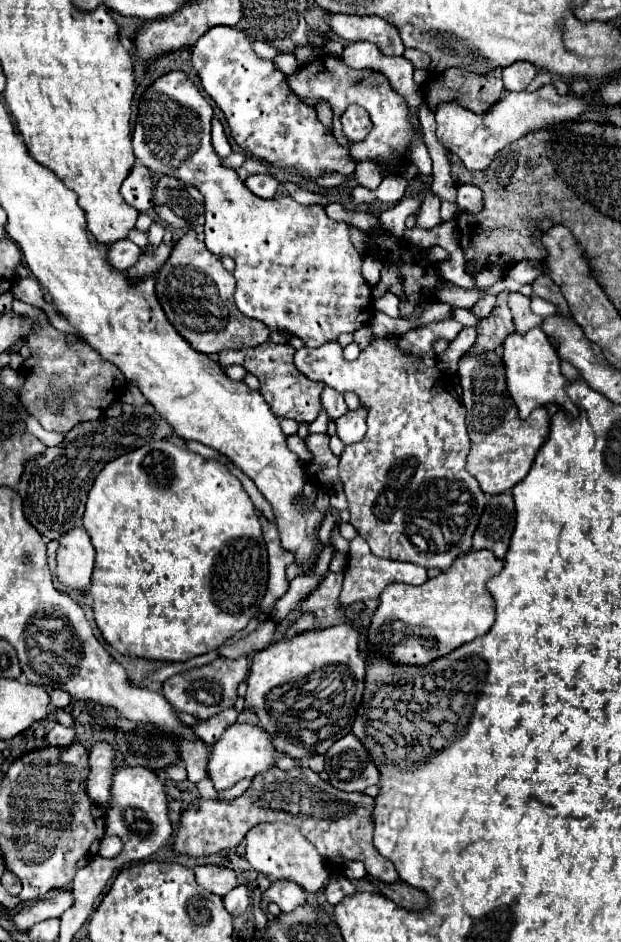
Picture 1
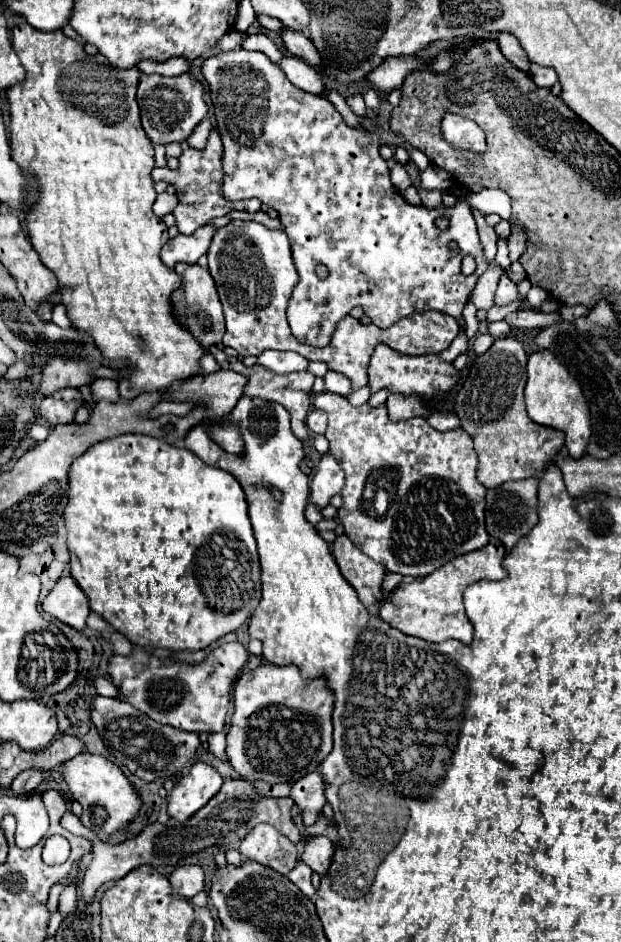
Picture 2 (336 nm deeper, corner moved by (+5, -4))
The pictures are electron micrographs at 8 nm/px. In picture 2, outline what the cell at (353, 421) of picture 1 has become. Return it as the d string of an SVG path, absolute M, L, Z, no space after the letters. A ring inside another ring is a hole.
M325 454L315 470L313 480L311 480L309 500L319 510L323 510L329 504L329 500L343 490L343 486L345 486L345 474L339 468L339 462L335 462L335 458Z

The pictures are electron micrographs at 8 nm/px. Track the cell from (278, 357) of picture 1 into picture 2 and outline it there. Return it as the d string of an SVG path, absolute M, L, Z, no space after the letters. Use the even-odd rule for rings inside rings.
M211 346L209 352L213 354L213 358L217 360L217 364L225 370L233 370L233 372L239 372L243 374L249 384L245 386L245 394L247 396L261 396L261 398L267 398L267 400L273 400L273 402L279 402L281 406L287 408L287 412L291 414L291 430L295 432L295 436L299 440L307 440L307 426L303 426L309 410L311 410L311 400L313 400L313 392L311 392L311 386L313 386L313 380L315 376L309 374L309 372L291 372L291 374L277 374L277 372L271 372L267 370L265 366L261 364L255 364L251 368L247 368L239 358L231 358L227 356L223 350L219 350L217 346Z

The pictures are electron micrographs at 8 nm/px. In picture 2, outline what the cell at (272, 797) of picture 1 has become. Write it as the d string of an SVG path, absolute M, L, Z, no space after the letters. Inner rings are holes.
M225 780L221 790L217 792L217 796L211 798L211 802L205 808L201 808L193 818L189 818L189 824L179 824L179 822L171 822L171 820L169 820L169 824L157 822L157 824L147 826L141 834L137 834L131 840L125 840L121 844L101 842L95 836L95 832L89 832L73 812L67 812L61 818L61 826L65 830L69 830L71 834L79 834L79 836L87 838L93 844L93 860L91 860L89 868L85 870L85 880L83 880L83 900L91 902L97 888L103 882L109 882L111 878L119 880L143 864L153 866L153 868L177 866L177 862L191 852L199 852L207 846L229 846L235 840L243 840L249 834L249 830L255 828L255 824L259 824L259 822L273 824L291 842L299 844L301 834L299 834L297 826L291 822L291 814L289 814L291 806L293 806L291 798L277 798L277 800L261 798L255 792L253 784L247 780Z

